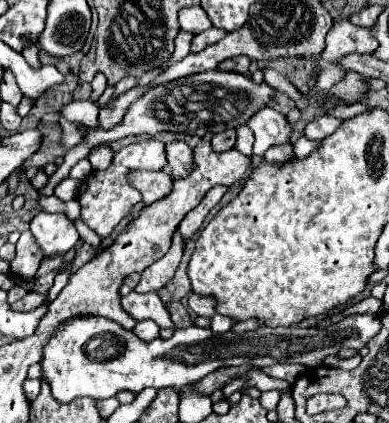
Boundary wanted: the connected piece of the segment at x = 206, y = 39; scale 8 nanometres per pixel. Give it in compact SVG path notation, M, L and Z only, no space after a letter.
M210 28L210 30L206 30L206 32L196 34L194 40L192 40L192 52L200 52L200 50L204 50L206 46L218 42L222 36L224 36L224 30L220 30L220 28Z

